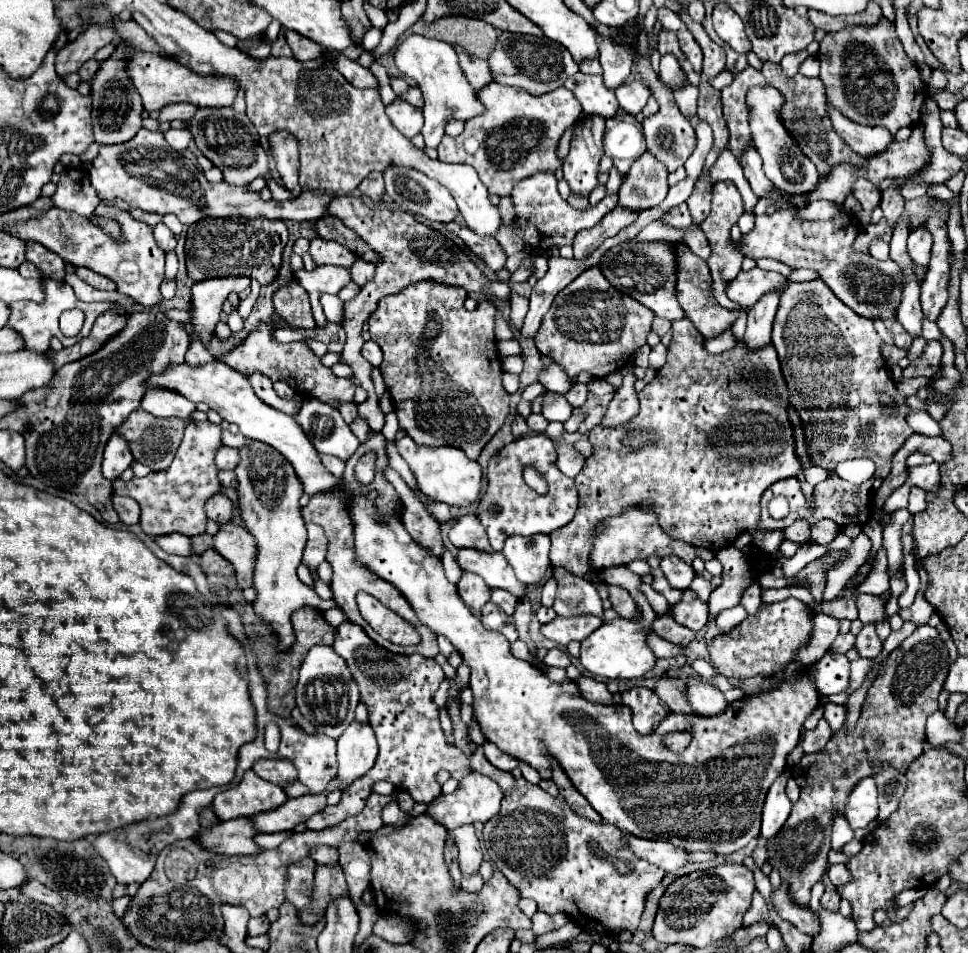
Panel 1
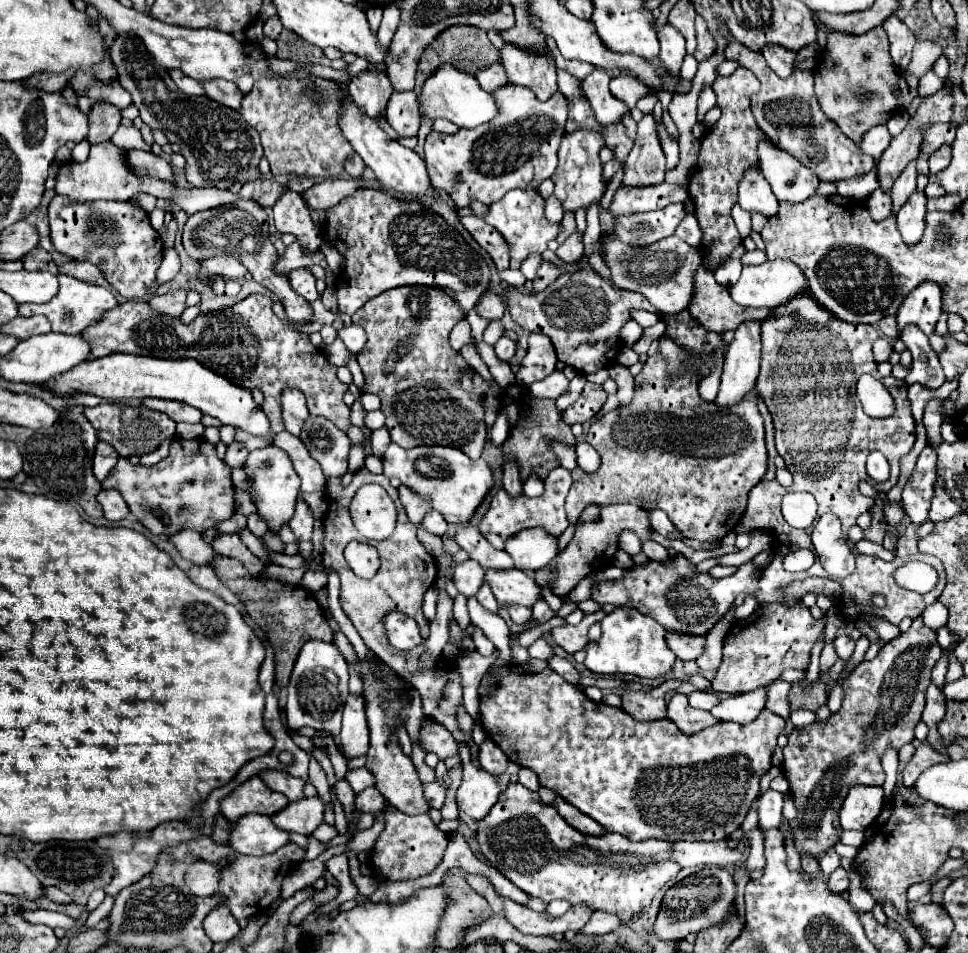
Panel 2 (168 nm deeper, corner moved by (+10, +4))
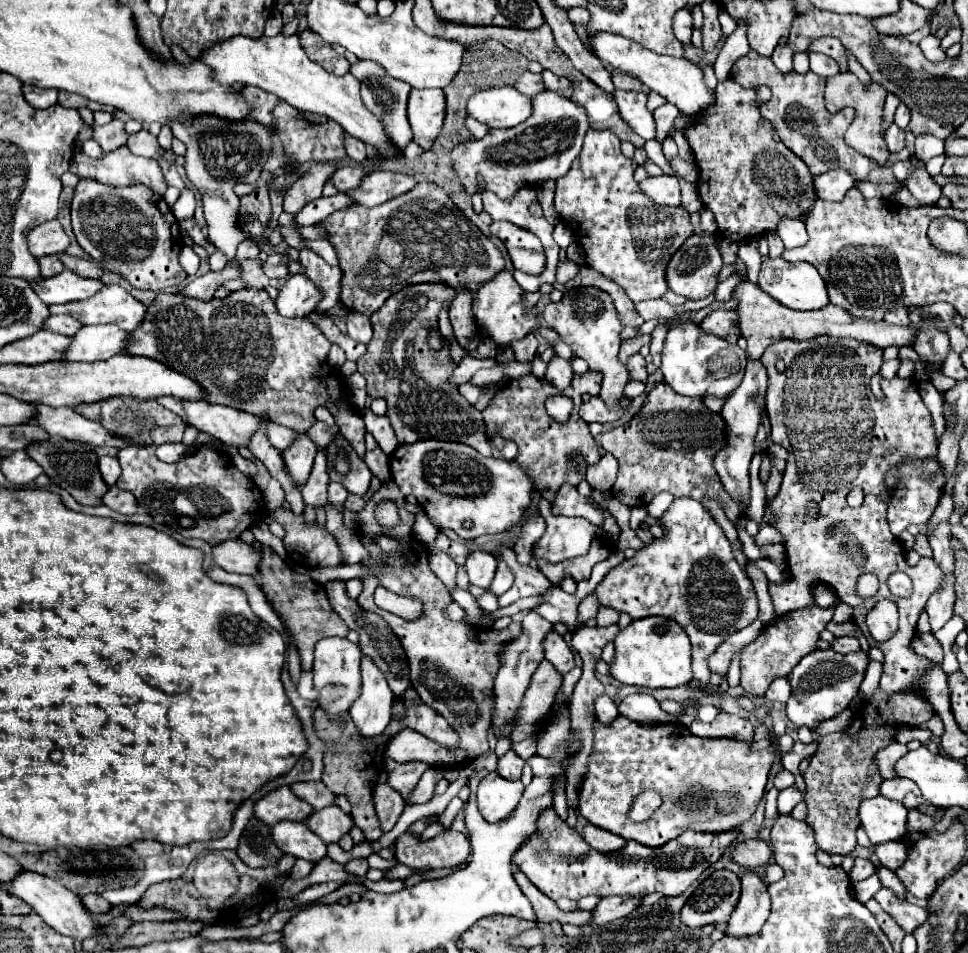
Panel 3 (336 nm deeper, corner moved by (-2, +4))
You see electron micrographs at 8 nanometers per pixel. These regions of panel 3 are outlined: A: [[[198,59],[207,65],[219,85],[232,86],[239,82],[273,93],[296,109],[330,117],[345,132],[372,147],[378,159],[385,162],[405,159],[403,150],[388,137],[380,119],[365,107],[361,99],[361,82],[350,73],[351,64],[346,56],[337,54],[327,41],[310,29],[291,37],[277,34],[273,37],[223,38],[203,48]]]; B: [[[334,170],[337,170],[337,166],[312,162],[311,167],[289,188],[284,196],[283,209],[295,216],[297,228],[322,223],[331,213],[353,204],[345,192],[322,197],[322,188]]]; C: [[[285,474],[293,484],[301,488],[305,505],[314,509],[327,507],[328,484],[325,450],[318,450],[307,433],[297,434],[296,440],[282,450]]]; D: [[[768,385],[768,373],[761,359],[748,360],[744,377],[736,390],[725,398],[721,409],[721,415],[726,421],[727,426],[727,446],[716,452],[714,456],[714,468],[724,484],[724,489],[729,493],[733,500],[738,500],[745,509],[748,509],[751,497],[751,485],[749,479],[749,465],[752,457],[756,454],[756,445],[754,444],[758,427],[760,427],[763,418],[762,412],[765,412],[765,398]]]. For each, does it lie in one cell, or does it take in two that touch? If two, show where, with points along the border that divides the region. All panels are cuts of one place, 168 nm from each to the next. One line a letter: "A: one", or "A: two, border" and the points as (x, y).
A: two, border (297, 34), (299, 45), (311, 60), (314, 60), (329, 72), (338, 75), (349, 72)
B: two, border (321, 196), (310, 200), (294, 215)
C: two, border (319, 450), (314, 455), (309, 477), (300, 487)
D: one

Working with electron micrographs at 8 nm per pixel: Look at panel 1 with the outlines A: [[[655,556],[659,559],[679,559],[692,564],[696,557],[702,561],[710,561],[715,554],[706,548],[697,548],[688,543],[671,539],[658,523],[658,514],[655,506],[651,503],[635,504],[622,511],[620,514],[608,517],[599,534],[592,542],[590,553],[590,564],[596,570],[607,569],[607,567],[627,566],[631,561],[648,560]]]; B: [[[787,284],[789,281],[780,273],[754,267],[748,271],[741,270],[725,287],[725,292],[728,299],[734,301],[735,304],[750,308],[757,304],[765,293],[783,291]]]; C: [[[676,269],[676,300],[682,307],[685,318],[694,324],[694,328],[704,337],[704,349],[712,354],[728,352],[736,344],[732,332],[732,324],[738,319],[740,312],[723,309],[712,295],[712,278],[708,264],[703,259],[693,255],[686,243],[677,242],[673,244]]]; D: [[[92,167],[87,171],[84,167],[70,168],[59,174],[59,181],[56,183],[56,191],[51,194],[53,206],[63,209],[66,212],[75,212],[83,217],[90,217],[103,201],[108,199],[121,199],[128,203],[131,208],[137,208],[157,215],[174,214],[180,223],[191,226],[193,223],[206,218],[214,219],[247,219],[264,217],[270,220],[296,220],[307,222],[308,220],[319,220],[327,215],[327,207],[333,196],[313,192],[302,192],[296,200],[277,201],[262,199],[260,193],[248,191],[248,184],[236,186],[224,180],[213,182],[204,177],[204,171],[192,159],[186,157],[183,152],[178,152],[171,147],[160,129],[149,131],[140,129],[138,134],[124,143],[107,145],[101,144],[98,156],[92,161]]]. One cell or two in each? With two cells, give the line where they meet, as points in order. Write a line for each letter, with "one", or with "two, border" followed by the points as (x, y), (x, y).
A: one
B: one
C: two, border (731, 326), (715, 336), (705, 339)
D: two, border (87, 171), (90, 184), (101, 201)

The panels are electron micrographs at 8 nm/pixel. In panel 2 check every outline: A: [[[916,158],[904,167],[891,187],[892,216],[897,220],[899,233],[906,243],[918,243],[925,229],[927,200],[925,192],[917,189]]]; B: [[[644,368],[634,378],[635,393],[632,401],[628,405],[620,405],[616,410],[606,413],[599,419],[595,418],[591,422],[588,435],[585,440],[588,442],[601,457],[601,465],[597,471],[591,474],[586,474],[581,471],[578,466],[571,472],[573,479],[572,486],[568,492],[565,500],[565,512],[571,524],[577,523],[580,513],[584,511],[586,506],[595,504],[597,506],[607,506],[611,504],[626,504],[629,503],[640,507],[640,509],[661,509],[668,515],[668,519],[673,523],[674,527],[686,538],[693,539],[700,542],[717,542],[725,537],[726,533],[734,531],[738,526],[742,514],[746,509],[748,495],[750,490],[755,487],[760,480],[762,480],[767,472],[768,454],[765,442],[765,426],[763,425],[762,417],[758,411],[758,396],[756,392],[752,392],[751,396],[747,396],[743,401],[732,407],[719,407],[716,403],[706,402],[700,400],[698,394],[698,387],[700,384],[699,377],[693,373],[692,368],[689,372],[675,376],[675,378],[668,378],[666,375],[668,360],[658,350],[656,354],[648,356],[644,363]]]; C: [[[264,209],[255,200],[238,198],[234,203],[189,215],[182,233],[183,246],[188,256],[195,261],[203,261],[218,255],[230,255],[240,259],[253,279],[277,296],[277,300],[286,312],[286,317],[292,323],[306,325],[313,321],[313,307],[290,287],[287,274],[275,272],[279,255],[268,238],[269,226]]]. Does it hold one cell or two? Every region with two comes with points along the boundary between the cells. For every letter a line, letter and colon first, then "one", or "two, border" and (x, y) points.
A: two, border (916, 187), (899, 207), (895, 216)
B: one
C: one

